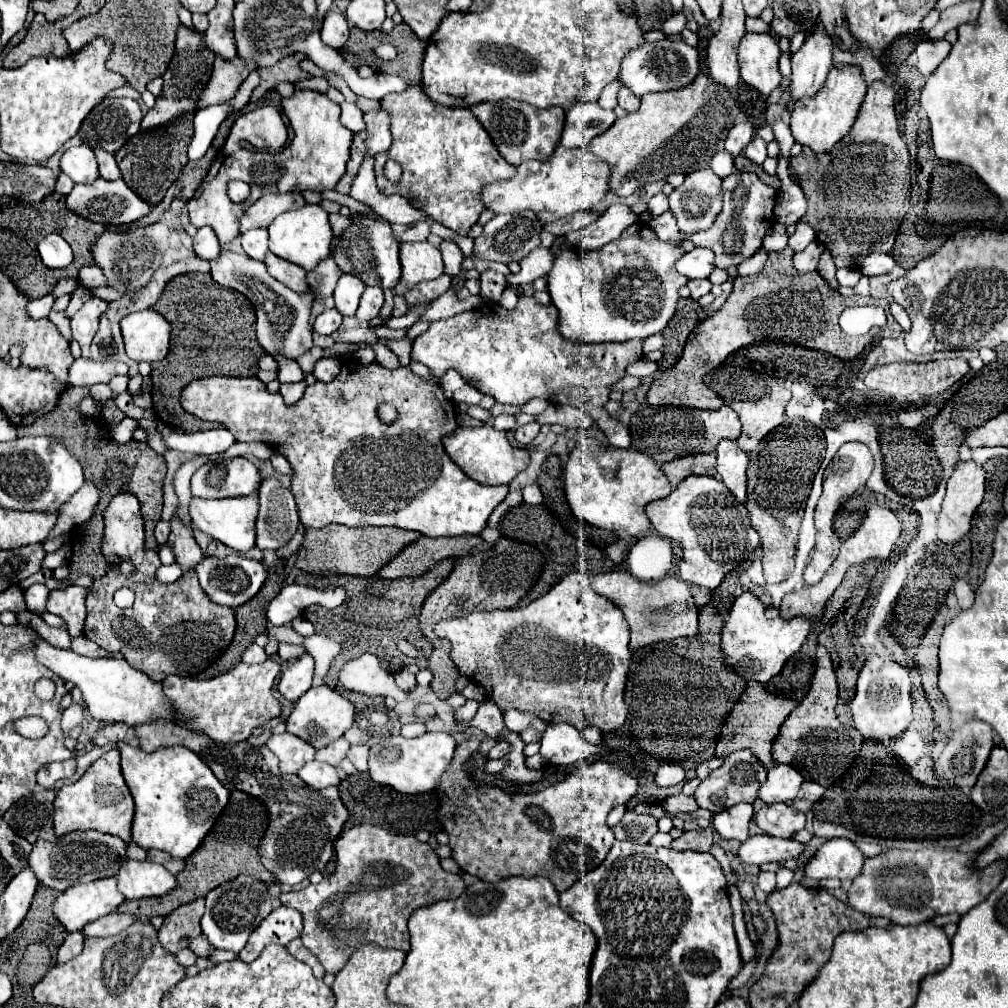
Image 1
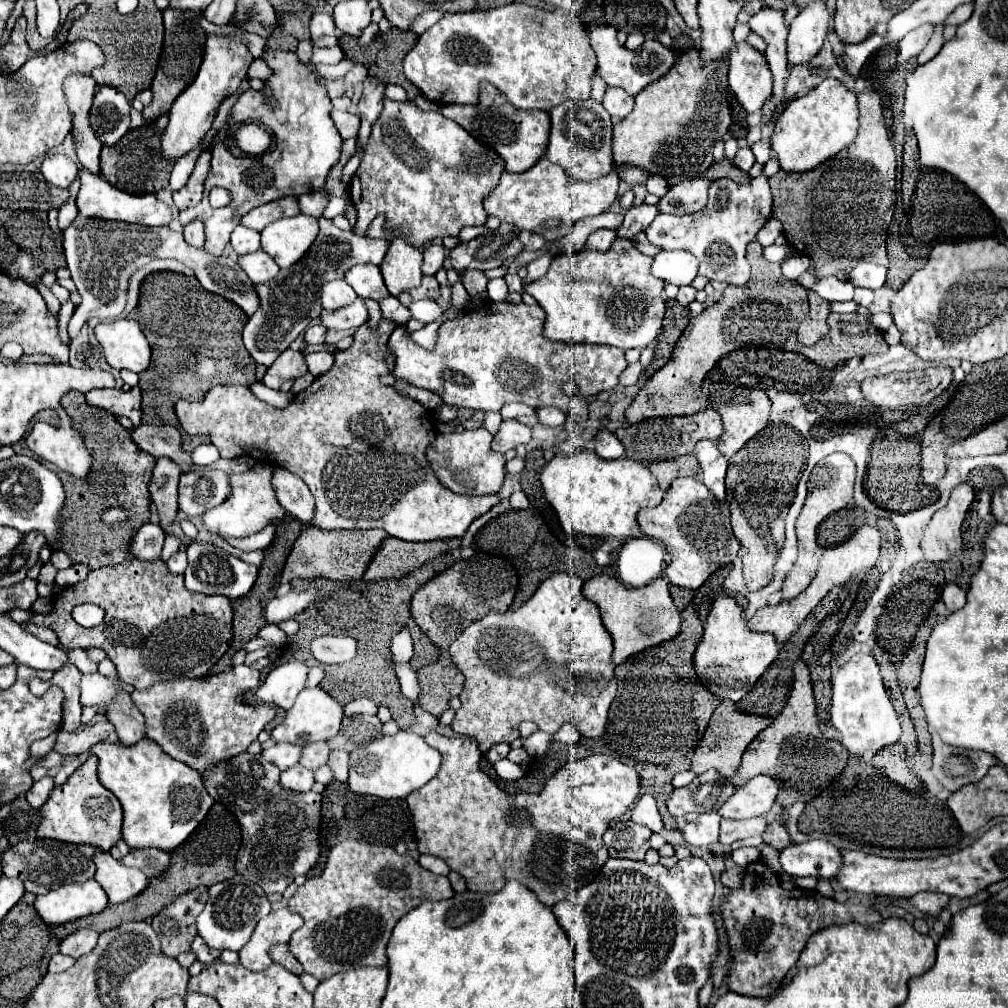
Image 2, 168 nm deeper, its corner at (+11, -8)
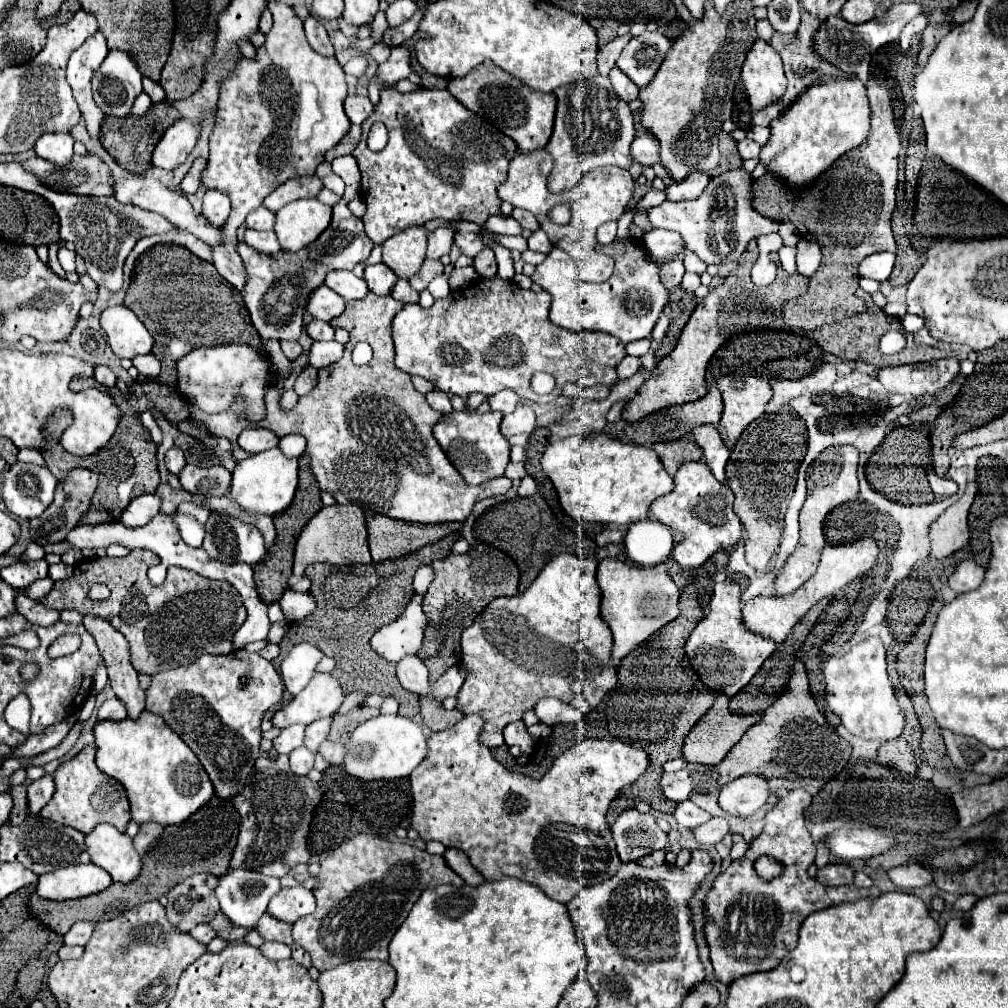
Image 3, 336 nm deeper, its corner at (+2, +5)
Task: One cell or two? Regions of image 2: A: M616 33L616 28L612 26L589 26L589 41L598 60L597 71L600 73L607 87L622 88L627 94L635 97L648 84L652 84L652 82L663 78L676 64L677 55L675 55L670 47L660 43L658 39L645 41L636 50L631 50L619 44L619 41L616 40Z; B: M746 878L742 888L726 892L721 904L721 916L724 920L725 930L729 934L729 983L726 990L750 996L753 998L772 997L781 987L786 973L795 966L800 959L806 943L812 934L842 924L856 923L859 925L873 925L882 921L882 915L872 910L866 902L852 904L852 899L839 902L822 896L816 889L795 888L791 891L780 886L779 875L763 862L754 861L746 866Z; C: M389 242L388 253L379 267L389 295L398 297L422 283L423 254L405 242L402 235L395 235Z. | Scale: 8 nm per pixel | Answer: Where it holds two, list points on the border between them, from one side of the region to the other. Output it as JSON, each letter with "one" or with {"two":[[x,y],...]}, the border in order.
{"A":"one","B":"one","C":"one"}

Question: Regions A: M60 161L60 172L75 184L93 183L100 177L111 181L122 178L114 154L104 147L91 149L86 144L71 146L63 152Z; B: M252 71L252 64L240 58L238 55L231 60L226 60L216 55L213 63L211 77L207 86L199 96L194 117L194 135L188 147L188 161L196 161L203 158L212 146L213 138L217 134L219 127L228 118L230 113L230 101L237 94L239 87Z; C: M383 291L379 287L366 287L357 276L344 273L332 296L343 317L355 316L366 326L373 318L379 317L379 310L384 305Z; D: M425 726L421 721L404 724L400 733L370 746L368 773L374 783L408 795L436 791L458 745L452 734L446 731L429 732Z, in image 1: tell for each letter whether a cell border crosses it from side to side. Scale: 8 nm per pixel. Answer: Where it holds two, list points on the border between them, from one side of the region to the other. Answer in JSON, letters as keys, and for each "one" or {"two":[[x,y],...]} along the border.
{"A":{"two":[[94,149],[93,155],[100,176]]},"B":{"two":[[229,102],[209,105],[196,111]]},"C":{"two":[[366,287],[361,294],[354,315]]},"D":{"two":[[428,731],[412,737],[404,736],[401,732]]}}

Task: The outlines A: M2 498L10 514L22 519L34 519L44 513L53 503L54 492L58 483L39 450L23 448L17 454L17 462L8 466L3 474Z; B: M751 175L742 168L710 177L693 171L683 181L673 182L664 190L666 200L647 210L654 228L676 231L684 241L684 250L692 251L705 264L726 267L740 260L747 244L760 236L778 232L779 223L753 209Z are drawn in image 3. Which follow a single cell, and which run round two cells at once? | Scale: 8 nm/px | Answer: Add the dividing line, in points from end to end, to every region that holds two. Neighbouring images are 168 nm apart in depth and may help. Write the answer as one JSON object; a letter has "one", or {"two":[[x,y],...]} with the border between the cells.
{"A":{"two":[[17,462],[32,462],[45,466]]},"B":{"two":[[711,177],[698,197],[681,201],[666,200]]}}

